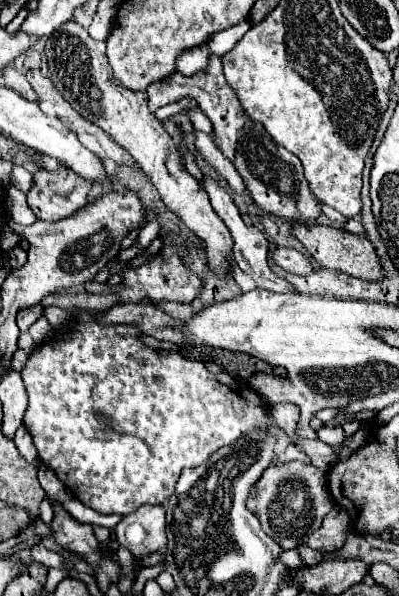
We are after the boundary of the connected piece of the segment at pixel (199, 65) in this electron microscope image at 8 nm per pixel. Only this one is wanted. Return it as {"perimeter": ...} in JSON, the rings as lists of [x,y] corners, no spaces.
{"perimeter":[[[202,45],[202,47],[196,47],[196,49],[190,49],[188,53],[184,53],[182,57],[178,57],[178,65],[176,65],[176,71],[182,73],[182,75],[194,75],[198,71],[204,71],[208,67],[208,59],[210,59],[212,51]]]}

